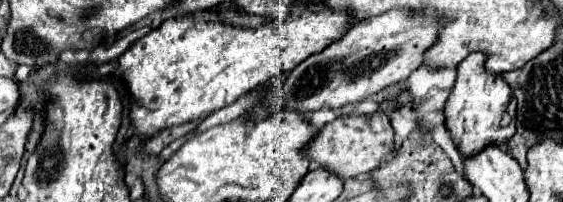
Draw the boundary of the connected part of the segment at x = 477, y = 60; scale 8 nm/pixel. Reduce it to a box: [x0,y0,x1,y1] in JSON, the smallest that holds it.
[445,53,515,157]

